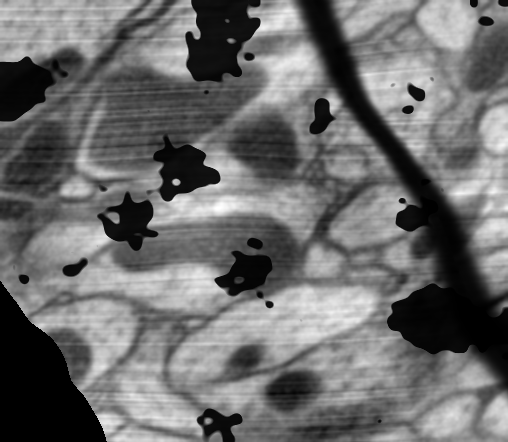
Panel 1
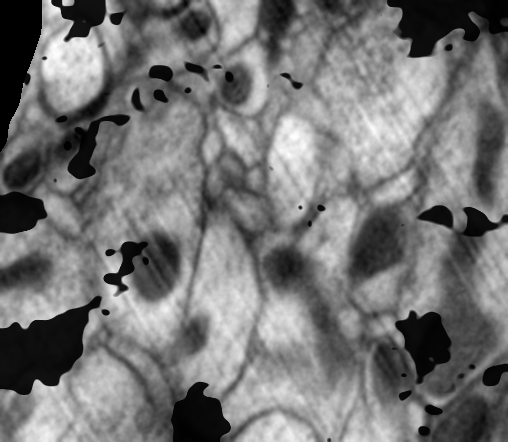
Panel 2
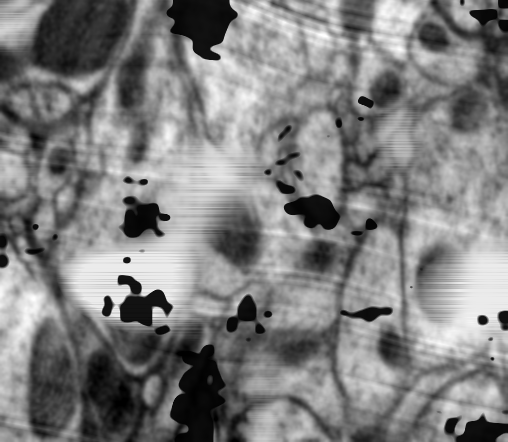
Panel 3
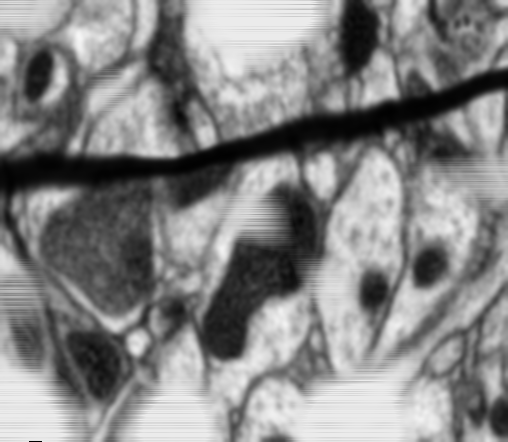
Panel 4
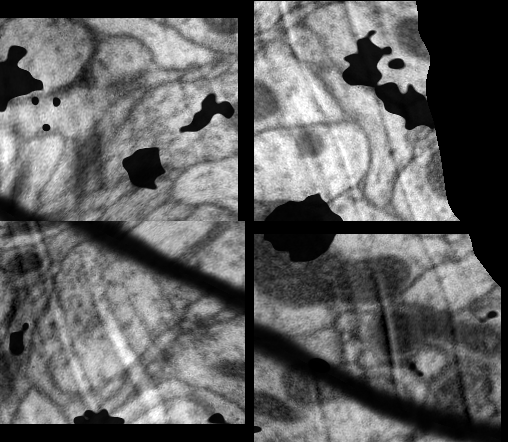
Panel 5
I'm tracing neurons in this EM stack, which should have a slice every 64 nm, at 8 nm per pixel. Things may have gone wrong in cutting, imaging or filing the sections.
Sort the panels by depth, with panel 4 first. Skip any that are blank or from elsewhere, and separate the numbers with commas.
4, 1, 5, 2, 3

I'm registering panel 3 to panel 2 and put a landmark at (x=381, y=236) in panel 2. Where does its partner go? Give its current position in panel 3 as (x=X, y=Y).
(x=225, y=218)

